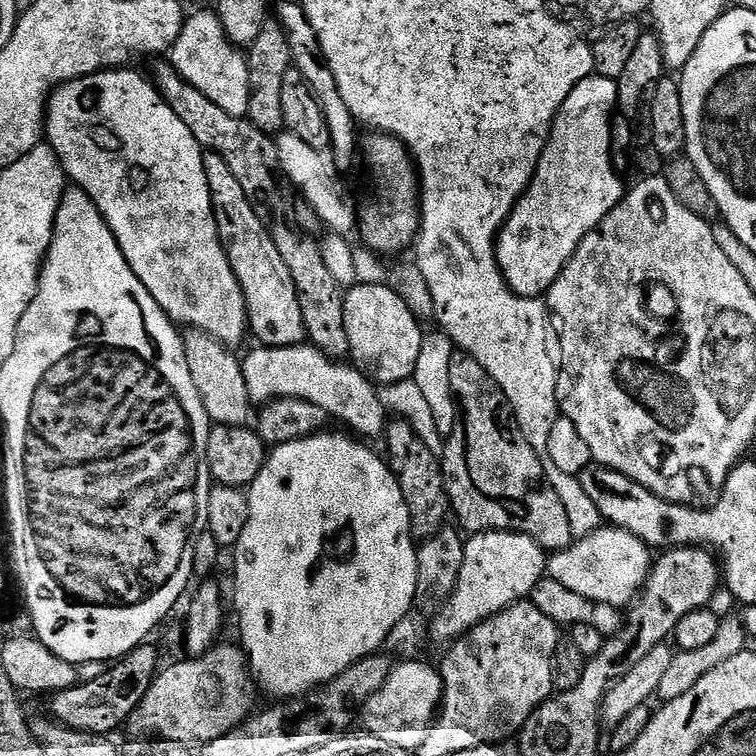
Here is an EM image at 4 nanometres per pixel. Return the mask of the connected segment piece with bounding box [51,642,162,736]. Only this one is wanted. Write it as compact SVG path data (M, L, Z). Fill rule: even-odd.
M145 642L127 656L120 657L105 669L102 678L77 682L70 689L62 689L51 697L55 723L64 724L91 736L108 736L115 728L127 725L142 702L150 682L155 678L162 661L152 642Z

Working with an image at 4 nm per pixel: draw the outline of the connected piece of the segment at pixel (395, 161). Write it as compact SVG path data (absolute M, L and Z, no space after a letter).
M375 130L367 133L369 136L362 140L362 160L368 167L368 176L376 187L376 201L368 204L358 212L358 236L364 239L363 247L375 254L382 252L404 252L416 243L420 232L420 173L416 170L416 162L412 159L408 148L402 141L384 132Z

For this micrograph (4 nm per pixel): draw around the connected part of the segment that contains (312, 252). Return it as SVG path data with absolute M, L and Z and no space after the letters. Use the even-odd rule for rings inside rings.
M280 224L277 228L273 227L271 229L272 233L272 241L274 242L274 246L278 246L278 254L282 254L282 262L286 262L286 266L290 266L290 278L294 278L294 290L298 290L298 302L302 304L302 322L306 326L306 340L307 343L311 344L313 348L319 350L323 356L327 356L329 358L344 358L349 355L351 350L349 337L346 334L346 325L345 325L345 311L343 310L344 304L344 295L345 293L342 291L342 287L340 286L338 281L334 280L334 275L330 272L329 267L326 266L326 262L323 260L323 252L324 249L321 246L321 243L318 241L314 241L314 239L309 233L301 230L299 227L291 226L292 228L287 228L286 225Z

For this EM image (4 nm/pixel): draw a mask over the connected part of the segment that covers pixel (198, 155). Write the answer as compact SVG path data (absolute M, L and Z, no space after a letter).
M128 66L110 68L102 72L95 72L92 76L83 76L77 80L71 80L68 84L59 85L48 100L46 113L47 143L56 151L56 157L62 166L65 177L75 187L84 191L94 202L94 206L98 206L98 210L102 214L106 226L110 226L130 270L134 270L138 282L142 282L142 286L146 286L146 290L150 290L150 298L154 298L154 302L158 302L158 306L168 315L172 323L177 326L187 326L198 332L205 332L220 341L221 344L236 346L236 343L248 332L248 311L242 294L242 286L238 282L234 270L230 270L226 250L218 238L218 226L214 222L212 203L210 202L210 186L204 165L205 151L194 138L194 134L190 134L186 122L182 122L182 118L178 118L178 114L174 114L174 110L170 110L168 103L160 97L155 83L151 79L143 80L138 73L131 72L132 70Z

